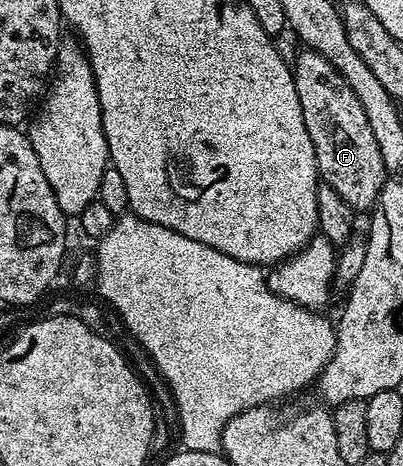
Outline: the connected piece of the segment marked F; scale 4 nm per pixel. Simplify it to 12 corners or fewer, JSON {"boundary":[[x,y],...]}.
{"boundary":[[317,50],[291,62],[317,173],[355,212],[387,171],[351,84]]}

